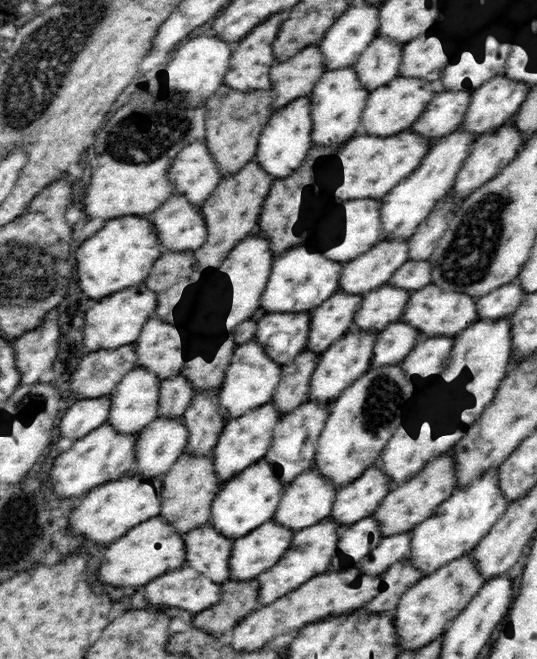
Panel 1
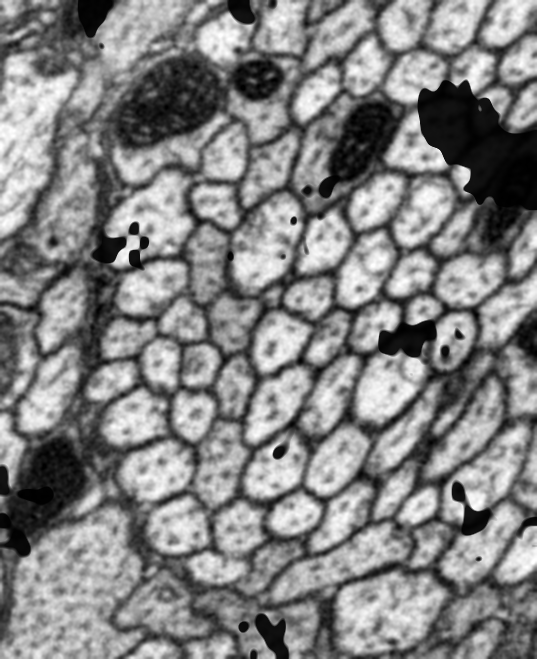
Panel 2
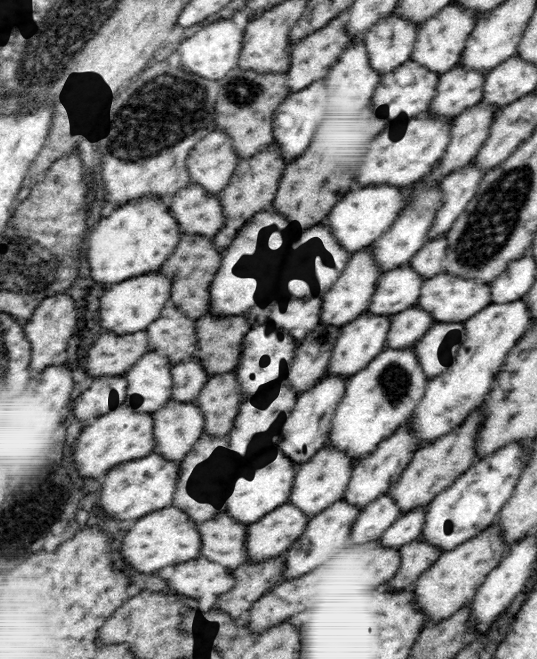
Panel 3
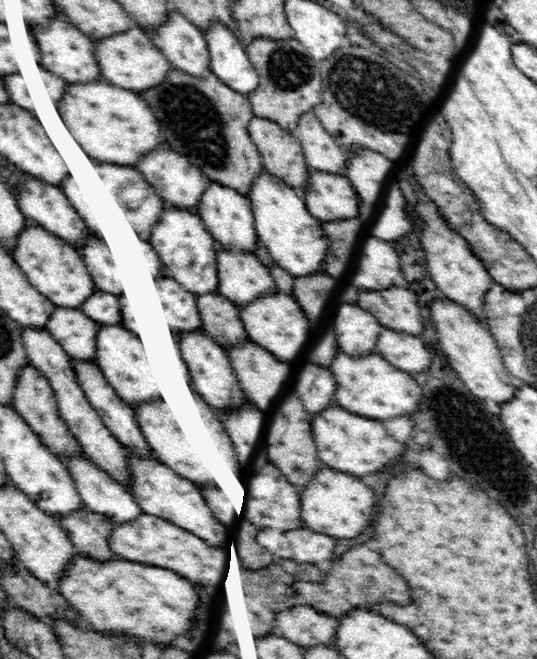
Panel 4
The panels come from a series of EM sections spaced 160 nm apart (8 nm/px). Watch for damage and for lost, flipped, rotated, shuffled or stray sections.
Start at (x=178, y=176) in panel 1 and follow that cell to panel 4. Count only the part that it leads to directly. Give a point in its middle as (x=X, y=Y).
(x=322, y=152)

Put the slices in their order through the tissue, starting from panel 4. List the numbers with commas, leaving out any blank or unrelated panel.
4, 2, 3, 1

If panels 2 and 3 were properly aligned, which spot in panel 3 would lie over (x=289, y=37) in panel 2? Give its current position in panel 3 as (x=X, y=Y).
(x=289, y=37)

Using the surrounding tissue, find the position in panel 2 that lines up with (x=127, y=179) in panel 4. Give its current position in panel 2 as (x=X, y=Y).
(x=434, y=180)

